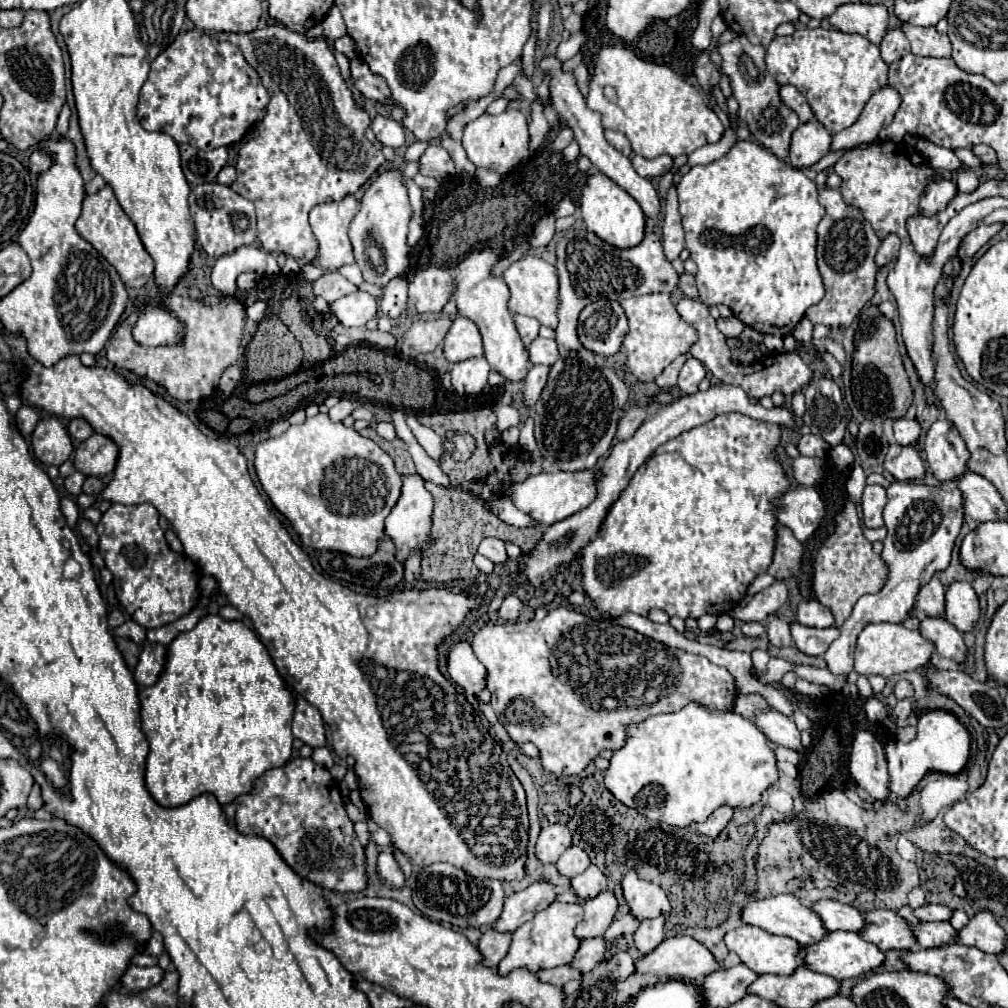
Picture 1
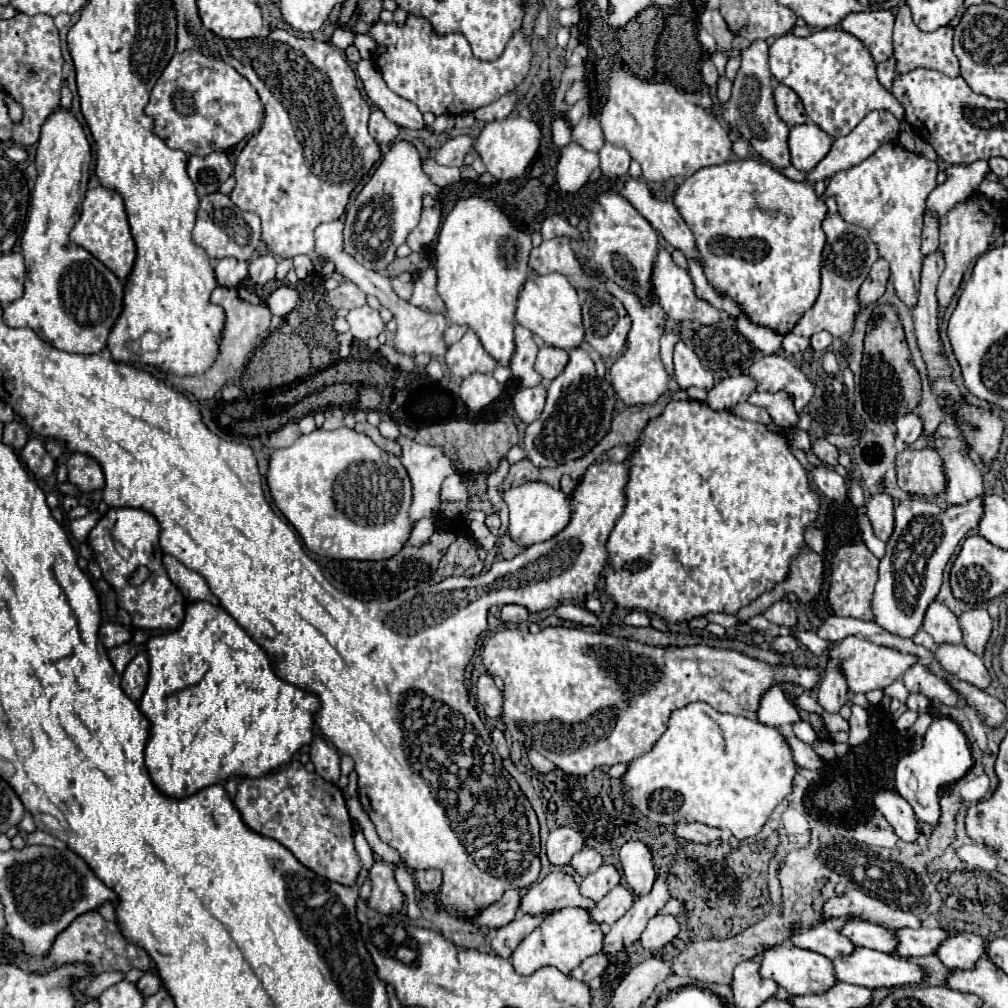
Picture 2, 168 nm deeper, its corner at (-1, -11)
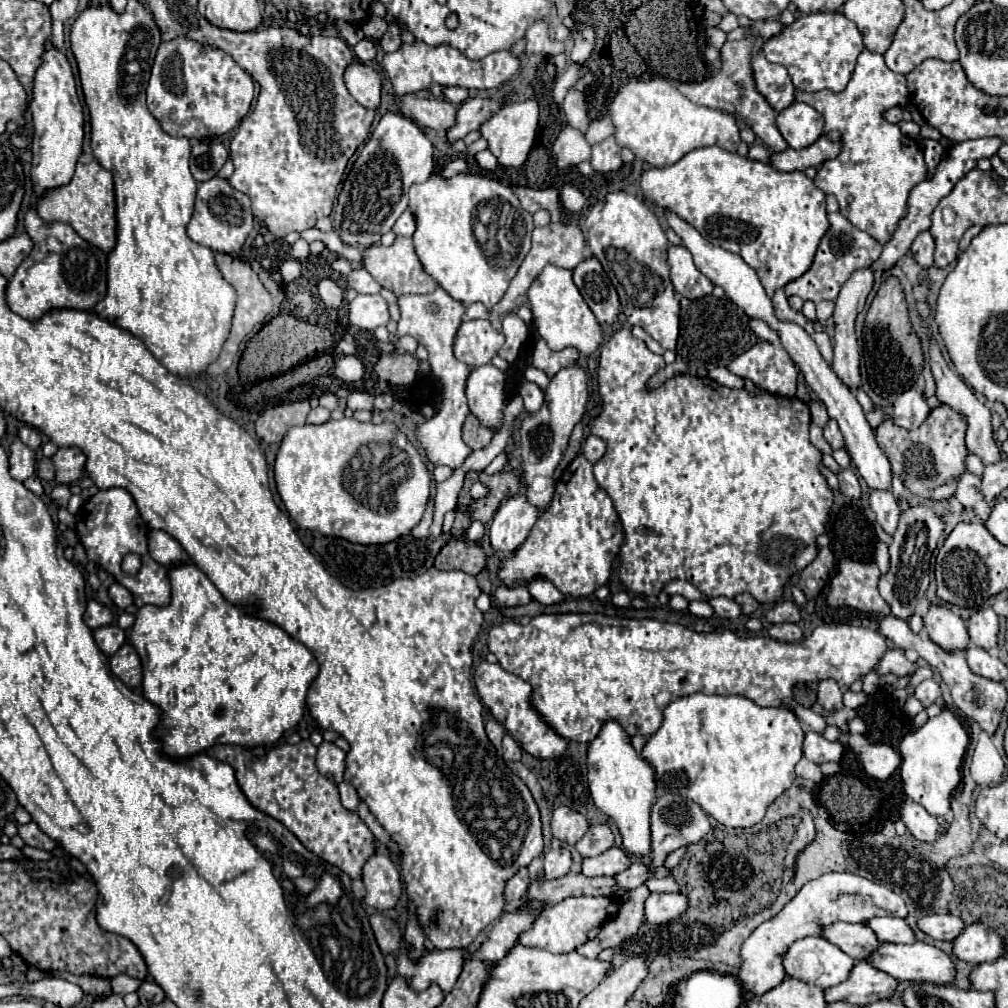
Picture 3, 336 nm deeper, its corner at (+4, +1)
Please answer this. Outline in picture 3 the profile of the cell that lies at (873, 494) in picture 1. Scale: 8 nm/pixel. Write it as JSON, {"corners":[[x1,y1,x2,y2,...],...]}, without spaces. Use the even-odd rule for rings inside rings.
{"corners":[[873,490,870,493,870,509,876,515,877,523,886,531,894,533,900,517,900,507,890,491]]}

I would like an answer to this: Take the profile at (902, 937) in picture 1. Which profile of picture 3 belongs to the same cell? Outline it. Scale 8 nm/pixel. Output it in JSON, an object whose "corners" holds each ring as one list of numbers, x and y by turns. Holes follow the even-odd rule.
{"corners":[[946,913,946,915,928,915,928,917,918,921,918,927,934,939,954,941,964,931,966,925,960,917]]}

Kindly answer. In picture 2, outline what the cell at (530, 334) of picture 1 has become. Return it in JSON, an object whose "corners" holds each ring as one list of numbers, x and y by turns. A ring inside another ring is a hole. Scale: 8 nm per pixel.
{"corners":[[515,325,515,345,517,349,509,365,513,377,519,379,523,387,533,387,535,383,541,383,541,375,533,369,539,351,539,347,533,341,533,333,521,325]]}

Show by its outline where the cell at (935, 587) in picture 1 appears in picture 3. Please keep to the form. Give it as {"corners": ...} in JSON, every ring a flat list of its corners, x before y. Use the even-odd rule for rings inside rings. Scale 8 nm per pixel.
{"corners":[[930,605,930,611,924,617,924,625,930,639,944,651,966,651,970,645,966,623,948,607]]}

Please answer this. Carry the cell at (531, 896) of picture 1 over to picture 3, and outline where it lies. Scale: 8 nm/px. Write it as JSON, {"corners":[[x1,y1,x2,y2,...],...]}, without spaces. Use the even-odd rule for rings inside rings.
{"corners":[[558,847,546,853,544,857,544,875,546,879,558,879,570,871,572,855,566,847]]}

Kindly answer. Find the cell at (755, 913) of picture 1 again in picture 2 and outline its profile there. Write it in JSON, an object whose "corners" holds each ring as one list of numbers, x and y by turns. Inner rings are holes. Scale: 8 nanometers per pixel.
{"corners":[[817,923,811,927,797,927,789,935,789,939,795,947,815,951,815,953,825,955,829,959,835,959,839,955,847,955,855,949,855,945,847,937,843,937,837,929,833,929,825,923]]}

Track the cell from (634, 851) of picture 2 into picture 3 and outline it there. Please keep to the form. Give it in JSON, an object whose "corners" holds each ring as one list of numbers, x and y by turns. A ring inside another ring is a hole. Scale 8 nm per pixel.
{"corners":[[604,721,600,733,588,747,588,787,594,805,612,817,622,833,624,849,630,855,648,855,650,853,650,807,656,799,656,781,654,767,640,757,632,747,630,735,618,721]]}

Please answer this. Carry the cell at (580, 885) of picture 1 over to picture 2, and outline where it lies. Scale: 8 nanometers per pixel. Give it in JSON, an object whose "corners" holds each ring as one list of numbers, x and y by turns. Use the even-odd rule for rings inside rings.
{"corners":[[601,865,595,873,587,875,583,881,581,881,581,895,583,897,589,897,593,901,599,901,603,899,615,885,619,885,621,877,619,877,619,871,613,867,613,865]]}

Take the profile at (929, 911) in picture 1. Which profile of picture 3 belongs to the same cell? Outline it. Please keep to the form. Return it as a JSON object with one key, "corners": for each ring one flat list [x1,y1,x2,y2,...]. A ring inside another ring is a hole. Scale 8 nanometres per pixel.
{"corners":[[828,873,822,875,810,883,806,883,784,907,778,915,772,919,764,921,758,925,750,937,744,941,740,957,742,957,742,967,740,967,740,981,748,993,758,993,764,995,766,991,774,989,780,985,788,973,782,965,782,957,786,955,788,947,804,939,808,935,820,937,822,929,836,923,836,921,846,921,846,923,866,923,874,917,882,915,892,915,892,917,906,917,906,905,900,895,896,895,892,889,874,883,866,877,854,875,854,873]]}

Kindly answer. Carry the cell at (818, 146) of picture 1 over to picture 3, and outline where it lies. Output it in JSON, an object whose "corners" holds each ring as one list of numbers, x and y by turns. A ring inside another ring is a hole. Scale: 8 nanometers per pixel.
{"corners":[[794,101,790,107,778,113,776,125,786,143,798,149,810,147,810,143,814,143,822,135,824,119,812,105]]}

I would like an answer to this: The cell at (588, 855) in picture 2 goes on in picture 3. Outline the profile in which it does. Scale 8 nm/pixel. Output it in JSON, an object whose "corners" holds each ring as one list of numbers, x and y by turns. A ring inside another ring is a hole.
{"corners":[[592,825,586,835,576,843,582,857,594,857,614,845,614,833,608,825]]}

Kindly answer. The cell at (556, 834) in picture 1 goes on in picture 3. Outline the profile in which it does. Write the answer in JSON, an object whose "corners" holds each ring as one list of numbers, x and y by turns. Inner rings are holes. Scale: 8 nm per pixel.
{"corners":[[558,807,552,813,552,835,560,841,566,841,568,845,576,845,582,835,588,831,588,819,570,809,570,807]]}

